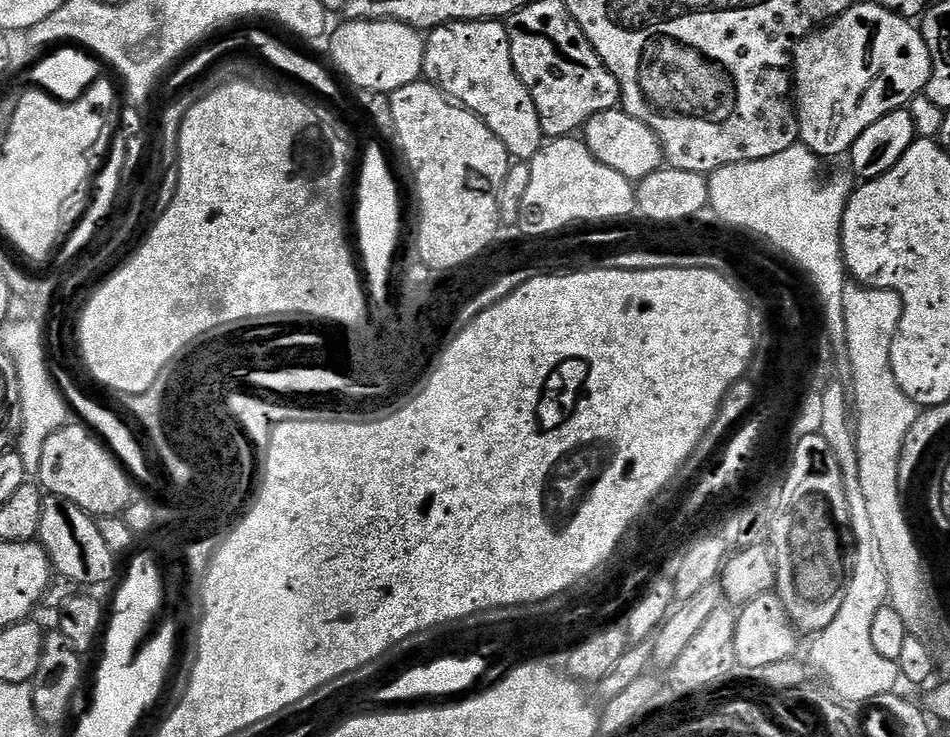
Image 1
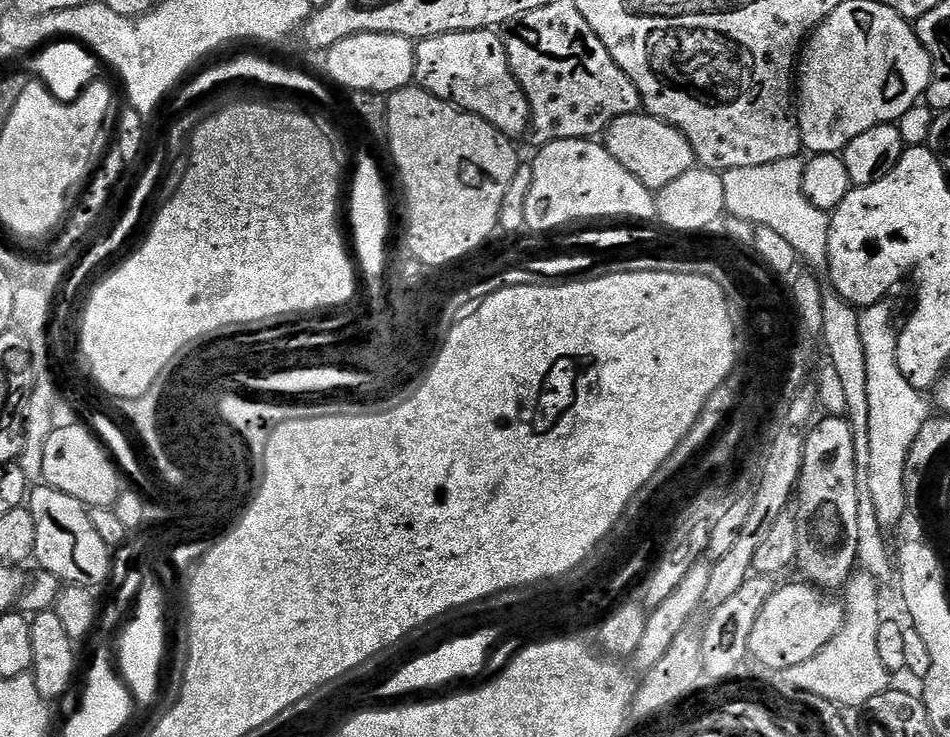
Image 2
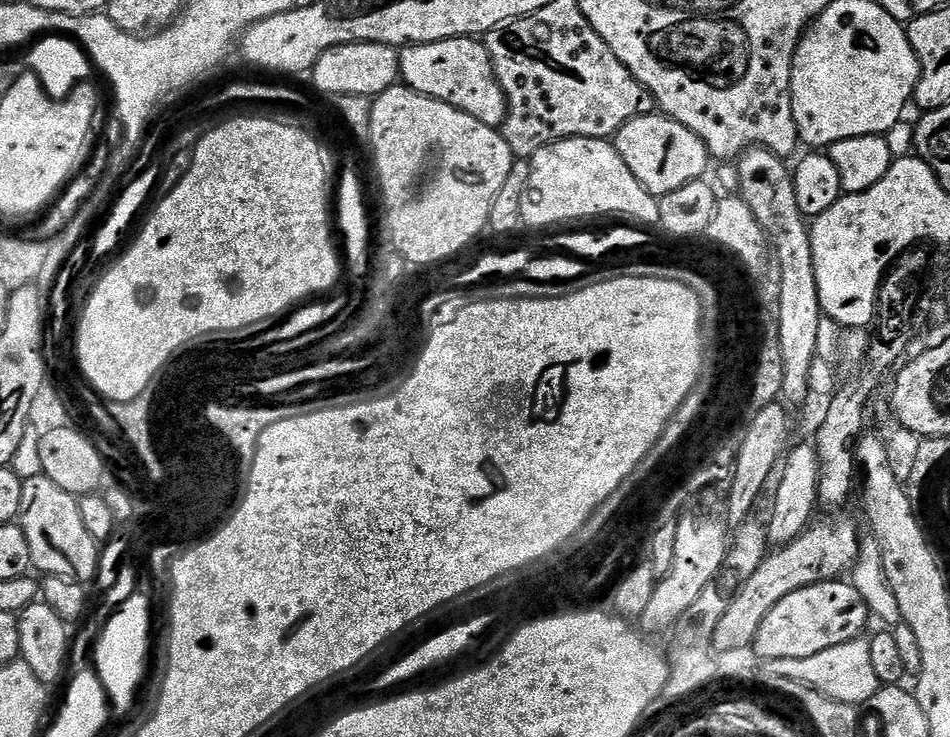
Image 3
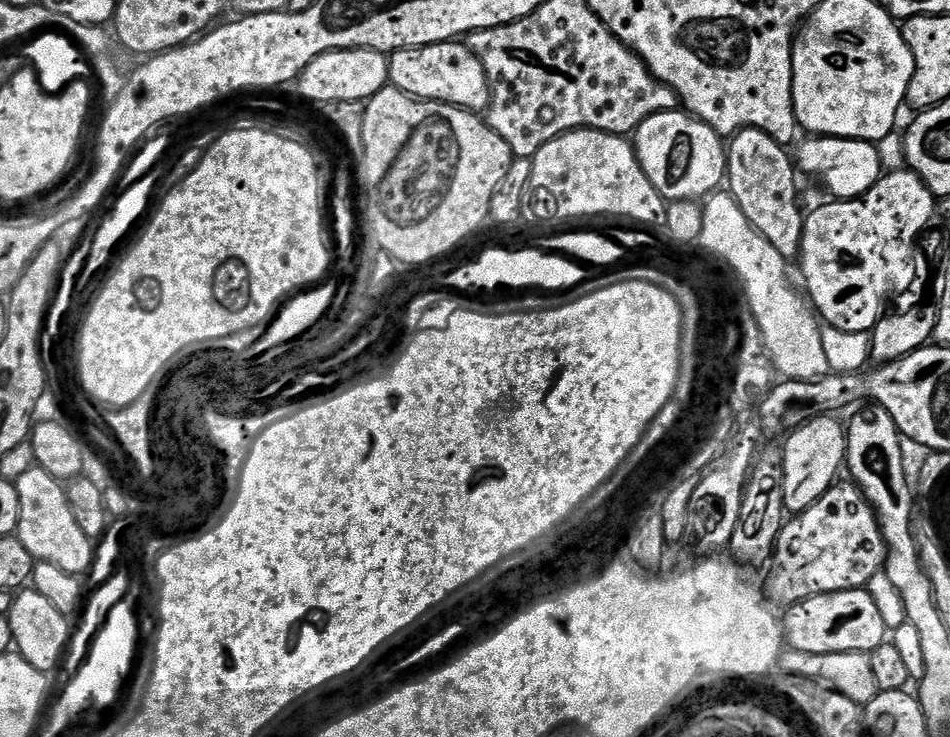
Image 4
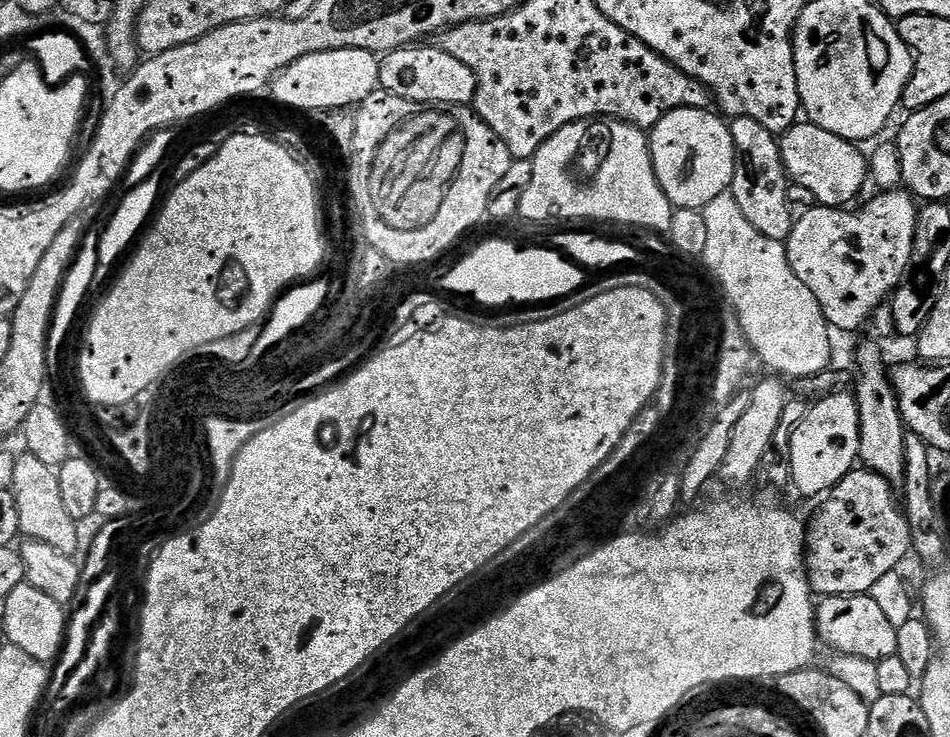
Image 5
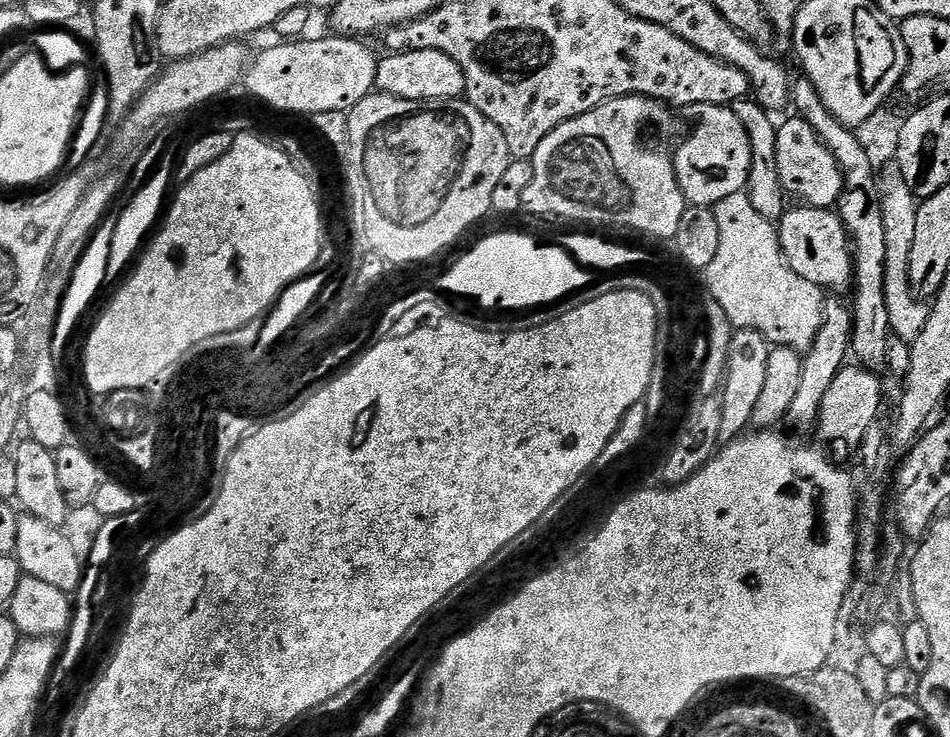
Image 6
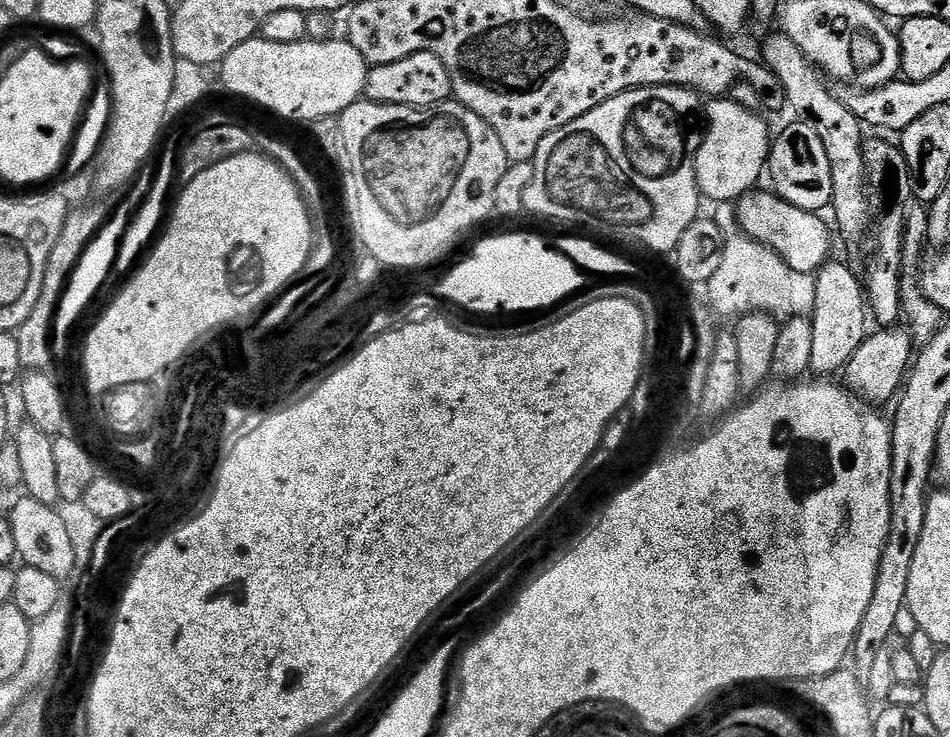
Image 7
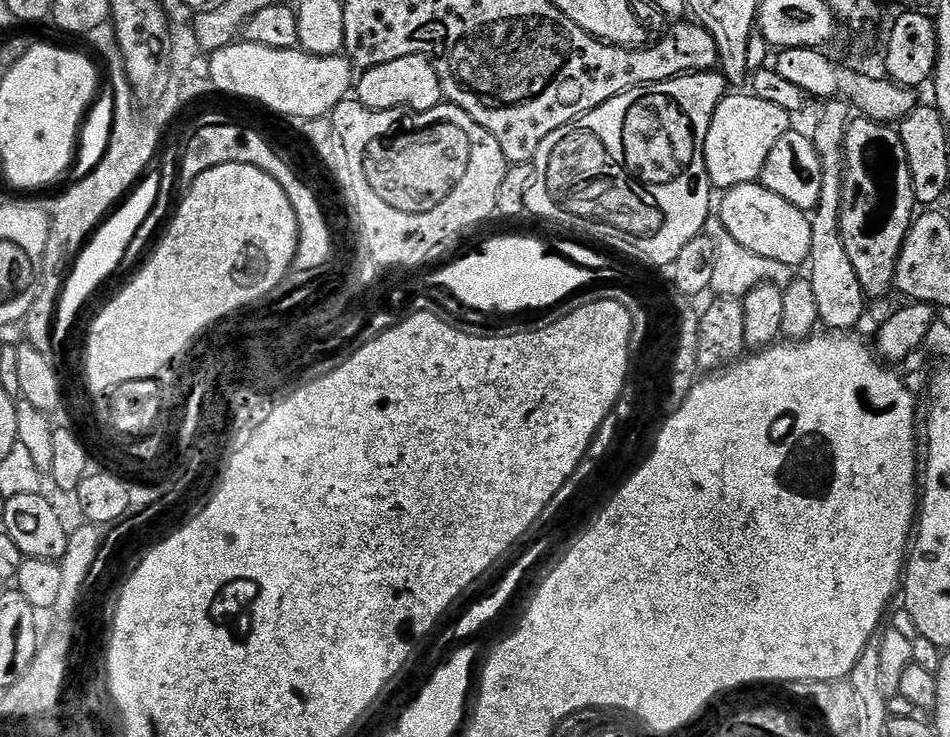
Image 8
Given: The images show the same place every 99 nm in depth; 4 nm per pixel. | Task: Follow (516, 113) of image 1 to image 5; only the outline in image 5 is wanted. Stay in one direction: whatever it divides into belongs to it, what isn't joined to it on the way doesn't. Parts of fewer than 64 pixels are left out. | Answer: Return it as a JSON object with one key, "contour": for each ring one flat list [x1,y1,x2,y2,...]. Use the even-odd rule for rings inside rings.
{"contour":[[424,46,395,48,379,57,380,88,419,104,471,105,476,98,476,79,470,66,458,62,458,58,446,54,438,46,420,47]]}

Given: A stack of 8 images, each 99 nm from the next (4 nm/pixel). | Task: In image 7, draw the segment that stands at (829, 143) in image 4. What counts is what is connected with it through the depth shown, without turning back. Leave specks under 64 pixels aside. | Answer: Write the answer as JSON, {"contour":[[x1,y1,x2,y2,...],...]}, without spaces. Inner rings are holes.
{"contour":[[791,122,780,133,775,133,768,150,768,163,766,165,767,175,772,175,771,187,776,195,781,196,790,206,798,206,798,210,807,212,823,213,832,203,832,183,830,182,830,162,826,158,826,149,810,126,799,122]]}

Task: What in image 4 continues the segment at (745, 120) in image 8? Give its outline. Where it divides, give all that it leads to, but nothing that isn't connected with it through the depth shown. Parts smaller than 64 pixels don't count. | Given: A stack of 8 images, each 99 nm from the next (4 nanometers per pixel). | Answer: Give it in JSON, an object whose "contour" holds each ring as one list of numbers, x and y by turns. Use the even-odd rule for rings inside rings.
{"contour":[[684,110,655,112,635,130,636,157,650,182,665,201,707,198,725,183,728,153,725,141,697,116]]}

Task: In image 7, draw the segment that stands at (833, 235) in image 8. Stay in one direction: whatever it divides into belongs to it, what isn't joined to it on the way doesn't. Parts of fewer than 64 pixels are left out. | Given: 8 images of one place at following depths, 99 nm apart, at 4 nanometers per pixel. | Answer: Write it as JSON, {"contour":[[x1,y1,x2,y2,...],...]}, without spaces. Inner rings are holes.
{"contour":[[829,262,815,273,816,293,812,307,812,329,814,330,814,354,811,371,817,377,828,378,847,368,854,350,870,334,870,313,864,294,861,277,856,276,844,264]]}

